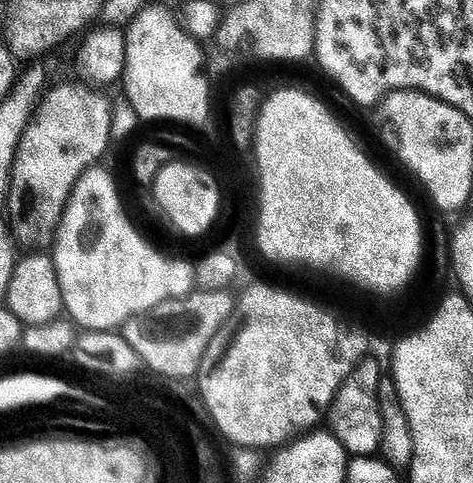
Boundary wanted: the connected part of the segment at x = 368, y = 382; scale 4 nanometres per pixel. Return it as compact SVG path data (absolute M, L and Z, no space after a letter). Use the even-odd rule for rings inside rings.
M368 357L347 378L334 402L331 403L329 431L343 446L343 450L347 452L348 456L375 457L380 454L383 445L383 414L379 400L379 386L384 377L384 368L382 371L378 361L374 357Z

